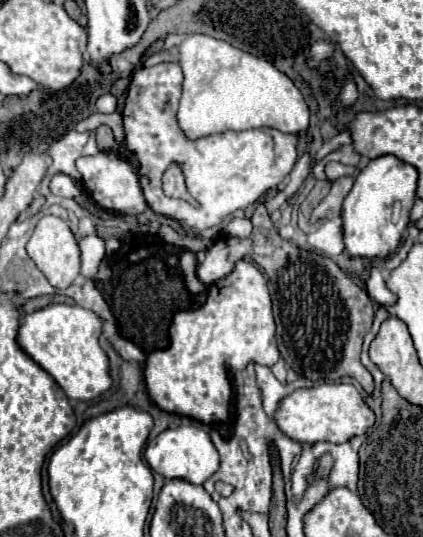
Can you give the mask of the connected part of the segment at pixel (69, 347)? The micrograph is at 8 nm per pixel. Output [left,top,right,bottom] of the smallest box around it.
[18,304,112,400]

